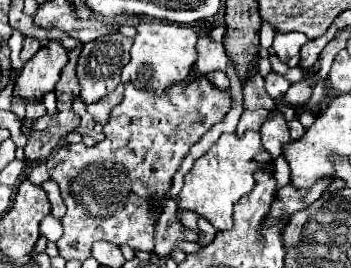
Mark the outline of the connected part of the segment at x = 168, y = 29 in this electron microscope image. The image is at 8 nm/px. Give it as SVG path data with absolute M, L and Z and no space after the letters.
M146 20L136 24L134 44L130 48L130 62L122 68L122 82L132 80L138 88L150 88L156 94L164 92L174 82L184 82L196 62L196 30L192 26L168 24L160 20Z

